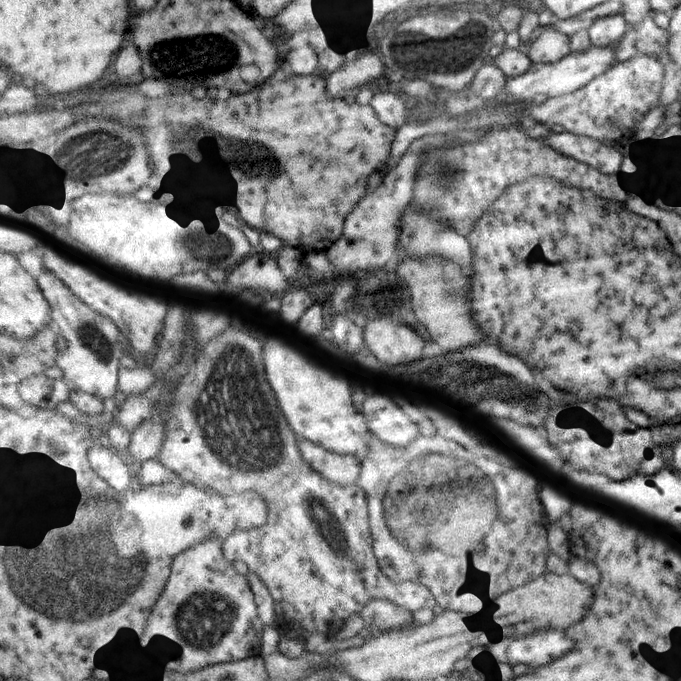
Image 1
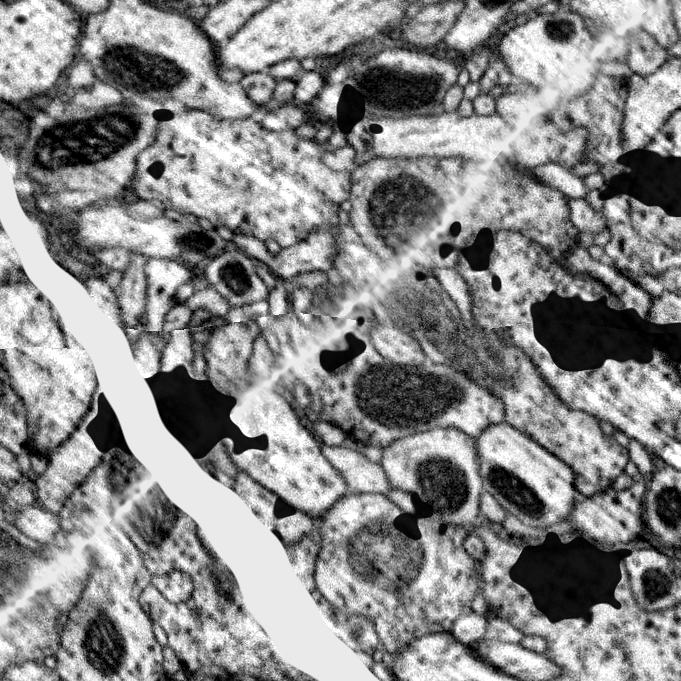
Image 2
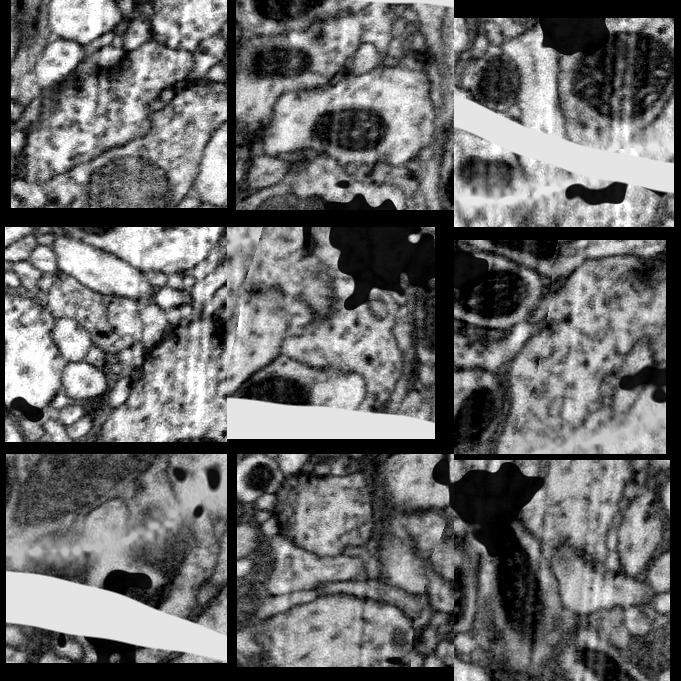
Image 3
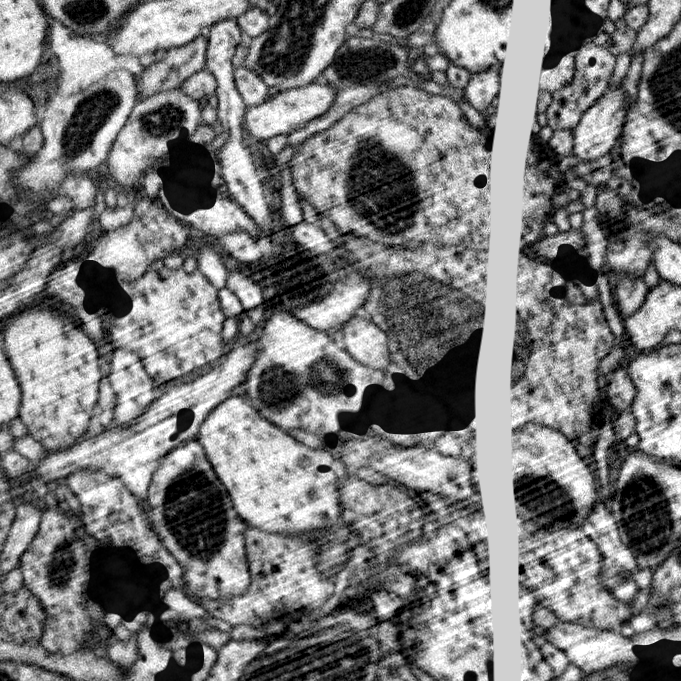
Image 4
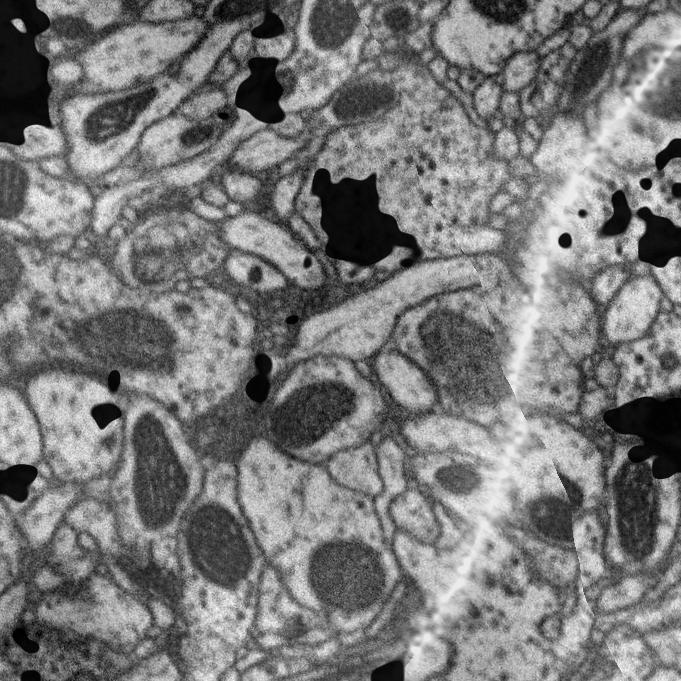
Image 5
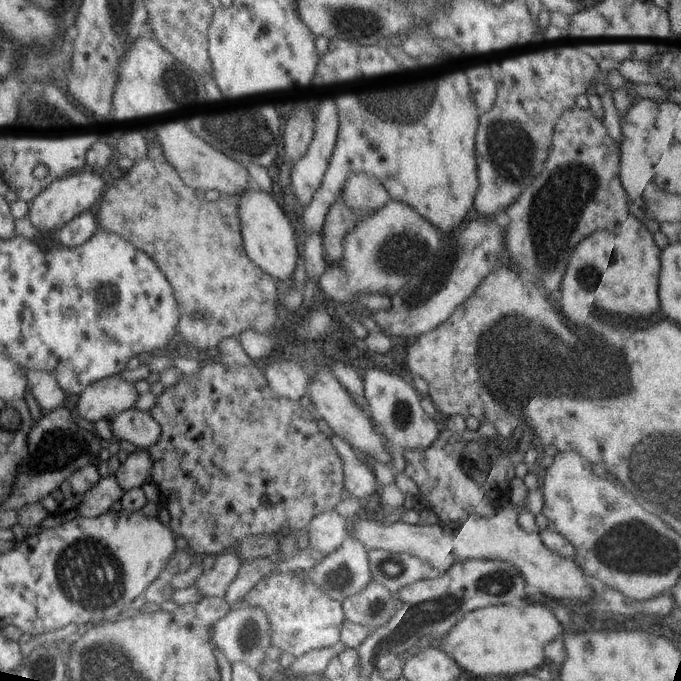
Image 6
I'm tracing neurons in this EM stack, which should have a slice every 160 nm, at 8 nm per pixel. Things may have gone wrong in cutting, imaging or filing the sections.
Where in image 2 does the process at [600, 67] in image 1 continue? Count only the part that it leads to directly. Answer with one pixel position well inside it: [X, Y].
[446, 136]

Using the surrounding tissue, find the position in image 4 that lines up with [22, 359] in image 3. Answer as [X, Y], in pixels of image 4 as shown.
[504, 15]

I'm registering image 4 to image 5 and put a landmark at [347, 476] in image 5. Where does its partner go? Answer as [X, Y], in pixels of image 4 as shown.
[323, 452]

